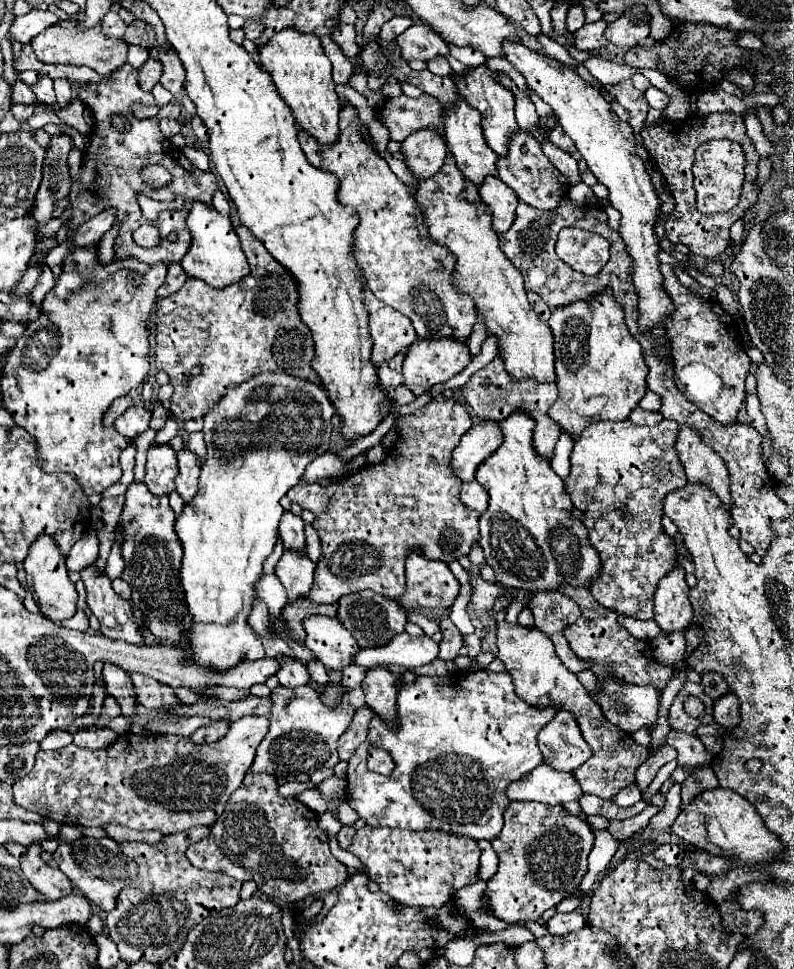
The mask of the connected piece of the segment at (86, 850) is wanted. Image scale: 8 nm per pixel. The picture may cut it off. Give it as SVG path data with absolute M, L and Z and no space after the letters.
M80 837L76 841L62 843L52 853L52 859L56 861L58 869L72 881L72 885L82 895L86 895L92 903L96 903L102 911L110 911L110 907L114 907L116 895L124 887L128 887L136 875L136 865L132 863L132 859L120 853L118 843L108 837L100 837L100 839Z

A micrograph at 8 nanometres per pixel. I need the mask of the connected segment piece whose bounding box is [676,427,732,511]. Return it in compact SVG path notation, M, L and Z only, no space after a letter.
M680 427L680 439L676 441L676 449L680 451L680 461L686 471L688 483L702 483L716 493L722 507L726 511L732 509L732 497L728 491L730 479L724 461L702 443L698 431L690 427Z

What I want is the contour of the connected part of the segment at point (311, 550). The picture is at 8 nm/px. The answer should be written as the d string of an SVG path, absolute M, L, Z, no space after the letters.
M306 525L306 551L308 551L308 557L314 563L318 563L318 557L320 557L320 539L314 533L312 525Z

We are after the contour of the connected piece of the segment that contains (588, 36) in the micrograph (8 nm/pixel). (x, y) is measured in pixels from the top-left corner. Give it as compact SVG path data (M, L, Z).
M600 19L600 21L594 21L594 23L588 23L584 27L580 27L576 31L576 49L580 51L596 51L596 49L602 49L608 45L606 37L604 37L604 29L606 29L606 21Z

